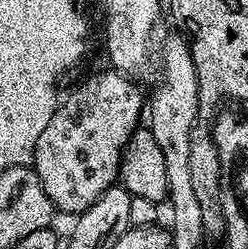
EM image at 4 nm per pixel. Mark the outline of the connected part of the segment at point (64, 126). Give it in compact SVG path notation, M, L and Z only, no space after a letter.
M107 68L96 78L85 79L64 102L62 99L55 107L53 120L45 124L45 132L41 132L37 140L33 167L56 211L64 210L70 216L78 216L89 208L89 204L93 204L93 200L97 200L97 196L101 196L101 192L116 185L123 149L133 132L140 129L139 117L145 114L145 96L143 100L142 94L130 82L128 75Z

